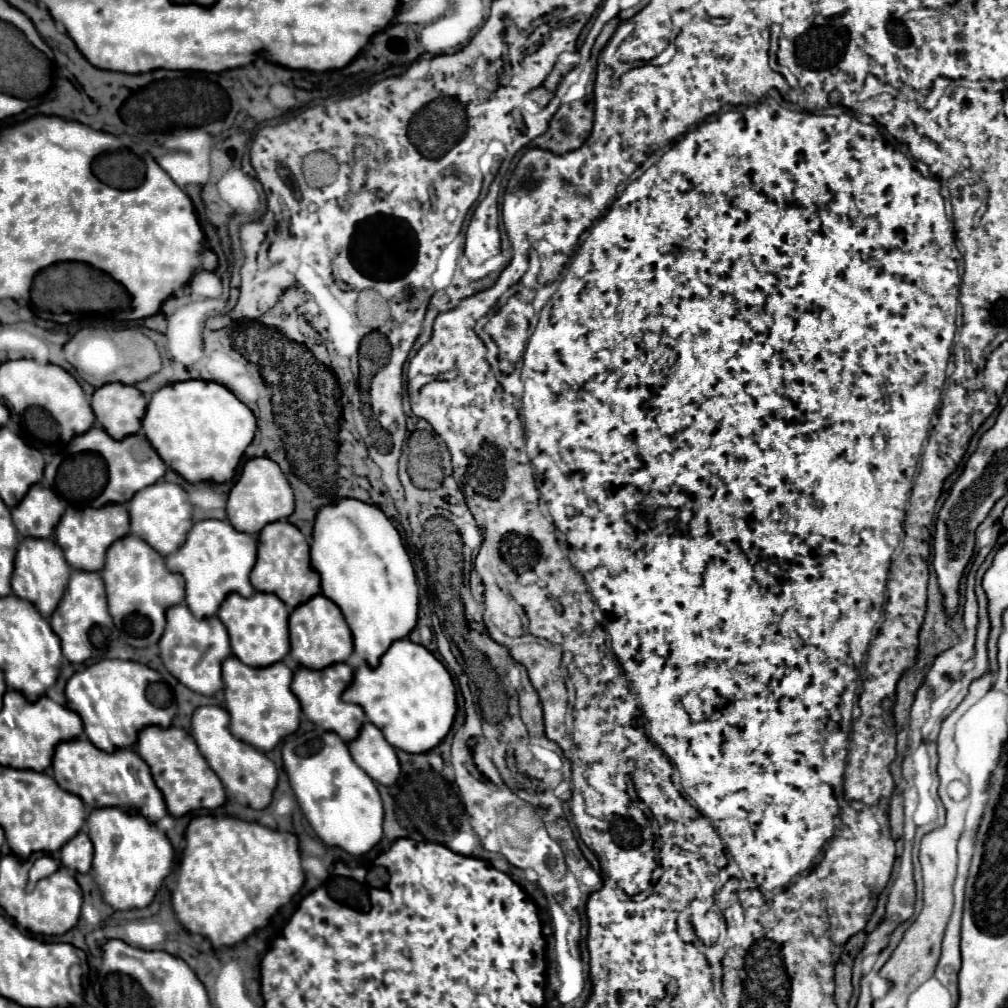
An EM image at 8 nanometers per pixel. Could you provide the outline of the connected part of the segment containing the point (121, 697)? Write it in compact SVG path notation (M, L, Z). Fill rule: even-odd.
M105 658L75 672L65 686L65 696L67 708L81 716L87 738L101 750L111 750L133 746L137 732L143 726L171 726L177 708L169 690L171 688L163 684L161 674L145 664Z

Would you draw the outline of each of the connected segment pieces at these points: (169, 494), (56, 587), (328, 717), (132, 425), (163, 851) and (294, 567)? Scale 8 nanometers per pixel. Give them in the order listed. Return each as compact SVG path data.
M159 480L139 490L127 502L127 508L131 516L131 534L143 538L149 546L159 550L159 554L163 556L173 554L183 544L183 538L187 538L187 530L193 526L193 520L191 520L193 506L189 502L189 496L179 484L173 484L173 482Z
M21 538L15 554L11 588L15 596L27 598L41 612L41 616L45 618L51 616L51 610L55 610L59 598L63 596L69 574L71 574L71 566L63 558L63 550L57 542L49 538Z
M341 662L341 664L331 664L325 670L311 670L311 668L301 666L295 670L293 682L291 682L291 692L299 698L307 720L311 720L323 730L331 730L339 734L345 742L355 738L355 734L359 734L359 726L363 726L365 722L363 708L351 702L345 702L341 698L343 696L341 692L351 684L351 678L353 678L353 668Z
M111 382L97 388L91 398L91 408L95 412L95 418L101 424L101 428L105 428L107 434L111 434L111 438L125 438L135 434L141 428L145 406L147 406L147 398L135 386L127 386L119 382Z
M117 806L93 808L87 816L87 828L95 846L93 876L105 902L117 910L149 906L171 870L173 846L169 838L145 816Z
M287 520L271 522L259 532L259 550L257 562L251 570L251 584L257 592L271 592L279 596L289 608L295 608L319 594L319 574L311 570L309 544L305 542L303 534Z

